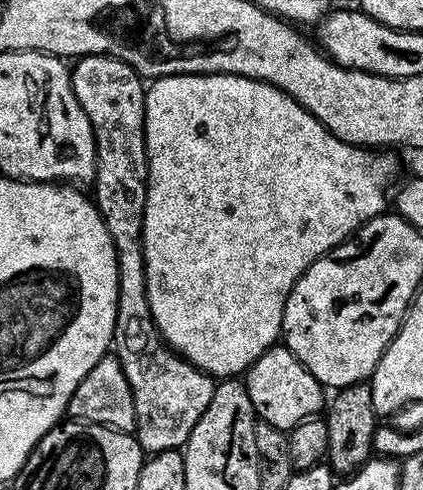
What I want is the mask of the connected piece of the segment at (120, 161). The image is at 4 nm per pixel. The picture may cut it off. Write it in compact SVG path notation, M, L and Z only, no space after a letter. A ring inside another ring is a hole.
M82 56L71 65L72 89L86 110L96 143L94 199L118 258L118 314L111 351L122 362L134 398L136 441L145 454L183 449L190 430L198 426L217 381L165 344L150 314L144 274L144 207L148 193L148 155L144 137L145 81L126 62L113 56Z

